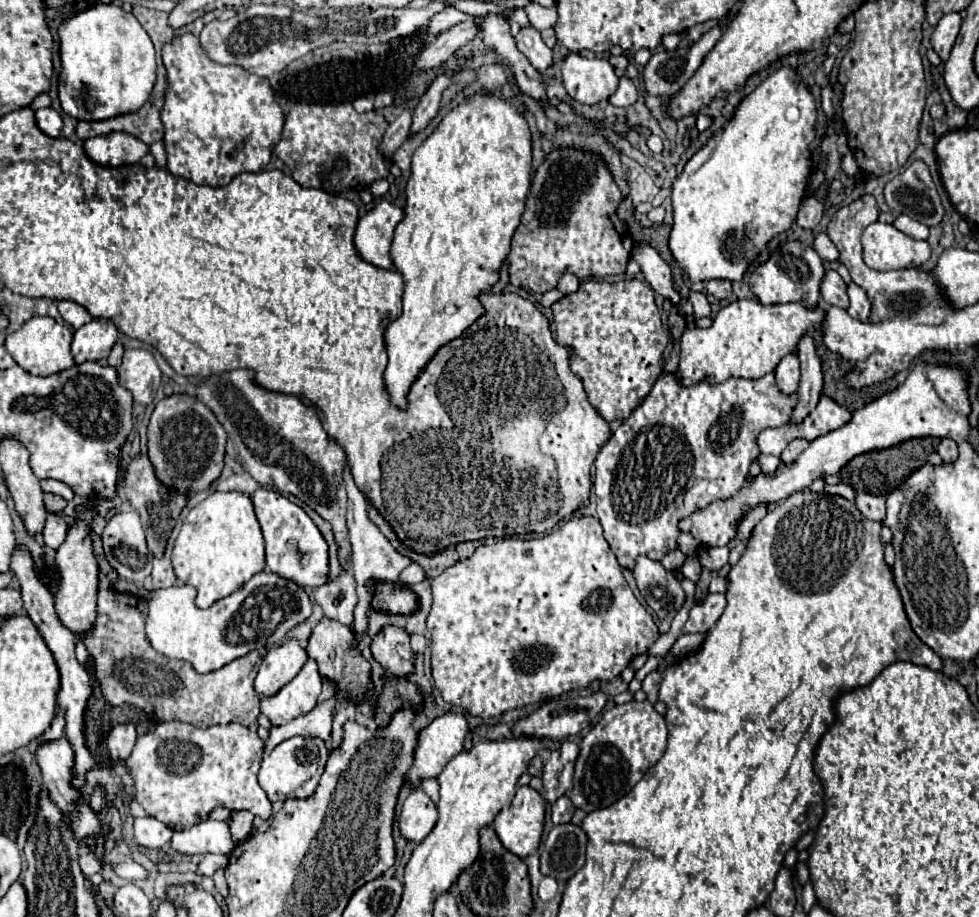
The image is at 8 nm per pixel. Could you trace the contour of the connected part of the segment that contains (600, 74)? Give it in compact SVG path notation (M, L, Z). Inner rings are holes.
M569 53L563 61L563 85L571 99L593 105L607 101L617 91L619 77L615 75L613 65L601 57L581 57Z

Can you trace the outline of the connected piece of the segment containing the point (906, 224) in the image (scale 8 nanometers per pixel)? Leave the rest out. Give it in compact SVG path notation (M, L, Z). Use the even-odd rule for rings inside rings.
M899 215L899 217L893 221L893 225L895 225L899 231L903 231L905 235L913 237L913 239L927 239L927 237L929 237L929 229L927 229L923 223L919 223L919 221L915 221L915 219L907 217L907 215Z

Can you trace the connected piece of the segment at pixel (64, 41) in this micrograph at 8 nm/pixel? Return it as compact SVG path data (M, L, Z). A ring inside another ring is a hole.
M95 5L67 19L59 27L61 39L61 75L59 75L59 101L67 115L77 121L101 121L125 113L135 113L145 105L155 85L155 49L149 35L135 19L133 13L117 5Z

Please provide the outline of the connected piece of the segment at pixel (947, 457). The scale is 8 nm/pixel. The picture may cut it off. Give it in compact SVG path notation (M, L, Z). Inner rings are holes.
M941 439L937 453L941 455L943 463L953 463L953 461L959 457L959 451L957 451L957 443L955 443L955 441L951 441L951 439Z

